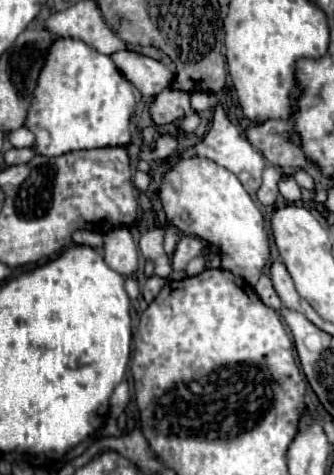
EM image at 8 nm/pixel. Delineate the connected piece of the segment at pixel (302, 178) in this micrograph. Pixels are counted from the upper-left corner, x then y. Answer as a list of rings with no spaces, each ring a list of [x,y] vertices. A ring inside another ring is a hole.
[[[299,168],[299,170],[295,172],[295,178],[297,178],[297,184],[299,184],[301,188],[305,188],[305,190],[309,190],[309,192],[315,190],[315,180],[311,178],[311,174],[307,174],[307,170]]]

